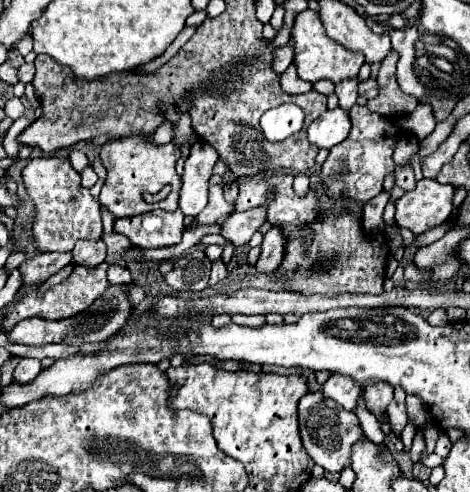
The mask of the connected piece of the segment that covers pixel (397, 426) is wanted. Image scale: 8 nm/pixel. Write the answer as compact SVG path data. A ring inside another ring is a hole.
M395 388L395 398L393 404L389 404L389 424L393 434L399 438L403 428L407 426L407 412L405 412L405 392L401 392L401 388Z

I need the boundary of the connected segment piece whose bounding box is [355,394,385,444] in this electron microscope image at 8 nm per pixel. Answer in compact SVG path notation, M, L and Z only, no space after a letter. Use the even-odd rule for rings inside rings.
M361 394L361 398L359 398L359 402L357 402L357 408L355 408L355 414L357 414L357 418L359 418L359 422L361 422L361 428L363 428L363 432L365 432L365 436L369 438L369 440L373 440L375 444L383 444L383 440L385 440L385 434L381 432L381 426L377 424L377 418L365 408L365 402L363 402L363 394Z

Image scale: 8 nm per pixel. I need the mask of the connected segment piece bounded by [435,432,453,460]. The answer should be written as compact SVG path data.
M441 432L441 436L439 436L439 440L437 440L437 446L435 446L435 454L437 456L441 456L443 460L449 456L449 450L451 450L451 442L449 442L449 438L447 438L447 434L445 432Z

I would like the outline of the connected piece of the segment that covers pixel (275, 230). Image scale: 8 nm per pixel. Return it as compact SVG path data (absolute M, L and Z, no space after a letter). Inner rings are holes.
M273 226L265 236L263 236L263 244L261 244L261 256L257 262L257 270L261 272L273 272L277 270L277 266L281 264L283 256L285 256L285 236L283 230L279 226Z

